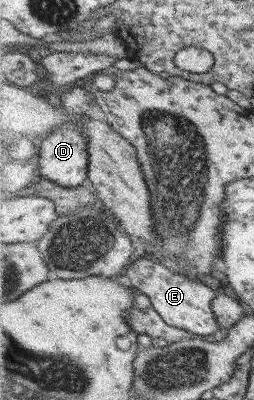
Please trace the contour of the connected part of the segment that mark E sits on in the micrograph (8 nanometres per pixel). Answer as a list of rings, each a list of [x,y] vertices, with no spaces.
[[[155,257],[134,261],[125,269],[125,274],[126,282],[146,296],[149,296],[153,307],[169,325],[183,328],[202,338],[214,335],[215,332],[220,330],[219,322],[212,306],[213,300],[217,295],[216,291],[209,286],[199,283],[198,280],[190,280],[184,275],[184,272],[173,271],[170,267],[167,268]]]

